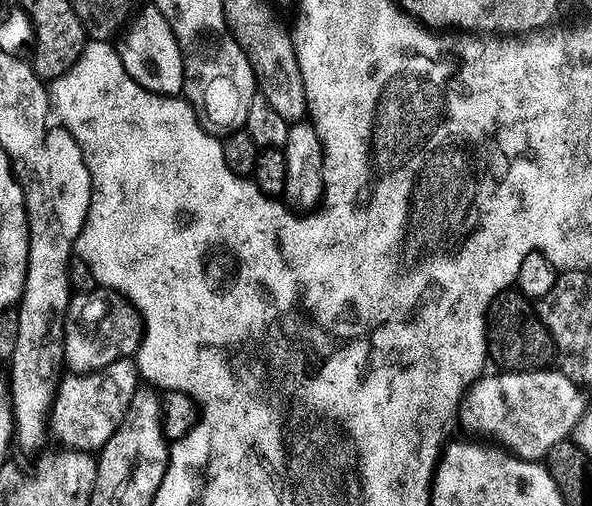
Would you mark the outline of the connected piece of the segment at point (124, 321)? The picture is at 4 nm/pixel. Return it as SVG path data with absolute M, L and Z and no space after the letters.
M94 289L75 295L62 320L63 354L65 363L76 375L91 375L109 365L131 359L143 339L143 322L139 312L119 294L110 289Z

